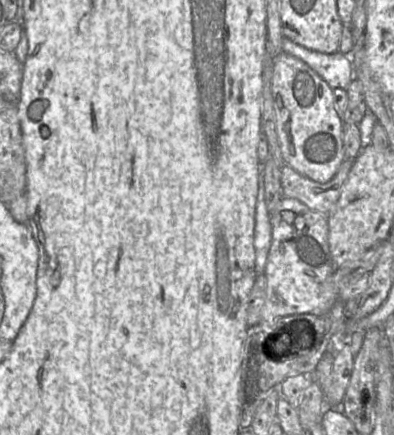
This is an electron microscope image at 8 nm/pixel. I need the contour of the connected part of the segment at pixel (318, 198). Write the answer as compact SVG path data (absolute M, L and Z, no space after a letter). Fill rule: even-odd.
M344 159L336 174L327 183L315 182L287 164L282 165L280 181L283 196L296 199L309 209L327 216L340 197L353 162L351 159Z

